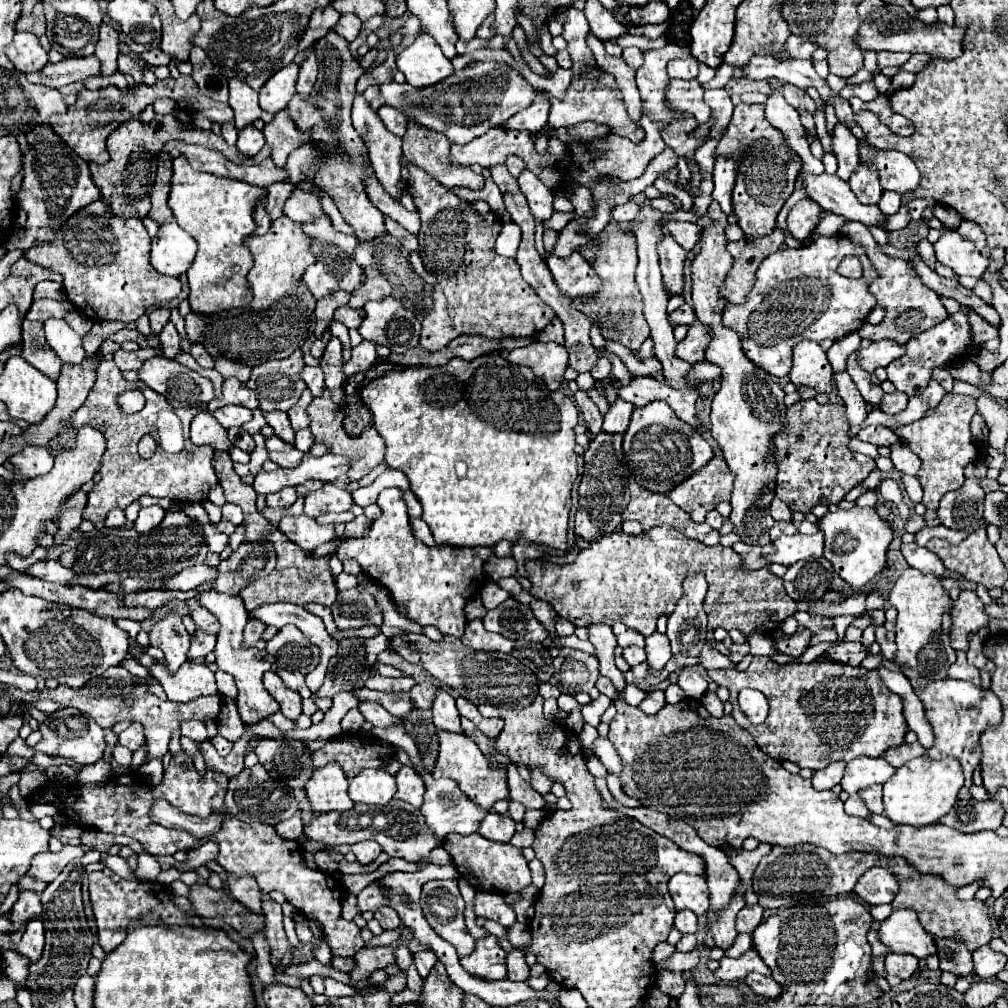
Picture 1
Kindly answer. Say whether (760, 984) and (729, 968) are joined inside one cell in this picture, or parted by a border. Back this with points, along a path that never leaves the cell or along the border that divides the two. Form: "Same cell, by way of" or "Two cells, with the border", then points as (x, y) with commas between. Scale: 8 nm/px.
Two cells, with the border (743, 980), (744, 977), (747, 977), (750, 973), (753, 972), (771, 976)

